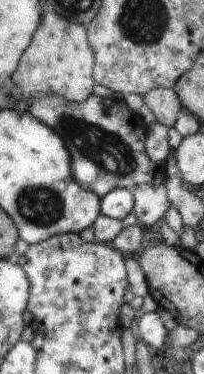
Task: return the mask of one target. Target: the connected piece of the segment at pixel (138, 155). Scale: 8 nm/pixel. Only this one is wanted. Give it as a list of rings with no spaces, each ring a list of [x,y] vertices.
[[[43,95],[30,101],[29,114],[50,127],[64,141],[73,177],[80,187],[90,189],[99,197],[107,196],[112,189],[130,191],[135,199],[133,213],[143,229],[154,227],[165,217],[172,207],[165,185],[166,166],[158,165],[148,157],[145,124],[136,115],[124,119],[124,113],[117,109],[114,98],[104,99],[96,95],[81,103],[72,103],[58,95]]]

